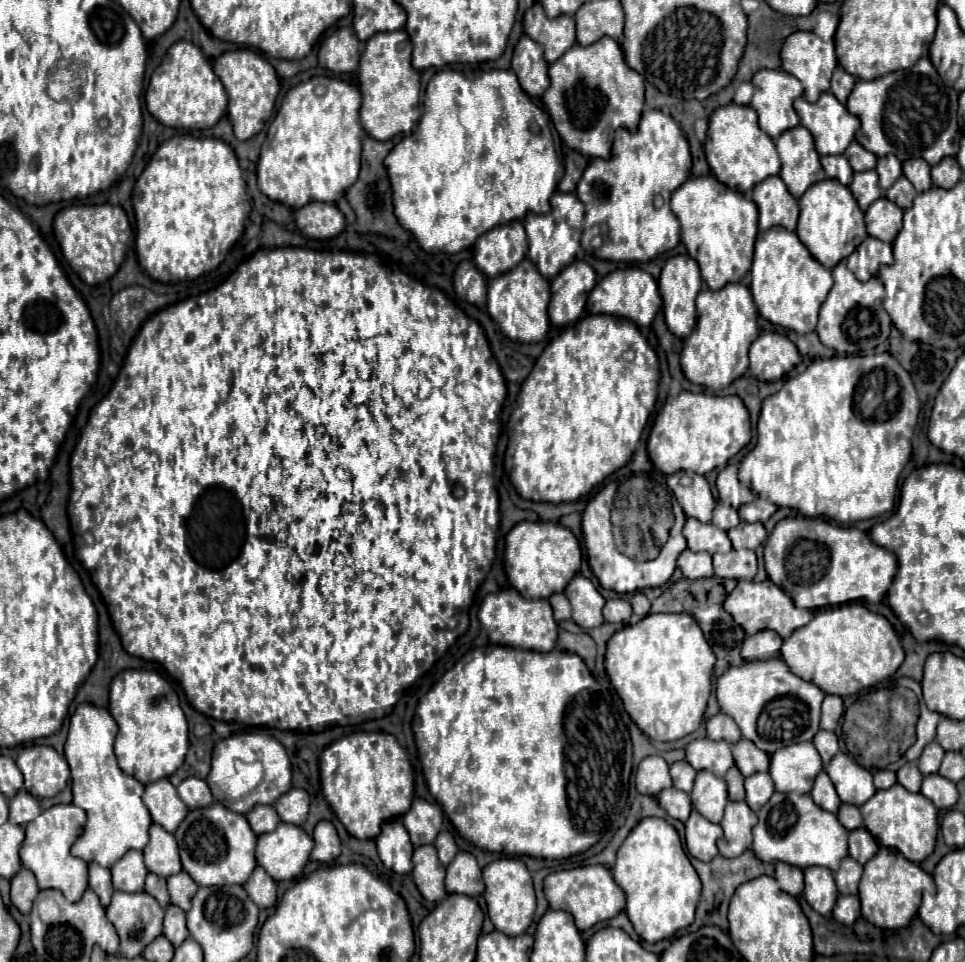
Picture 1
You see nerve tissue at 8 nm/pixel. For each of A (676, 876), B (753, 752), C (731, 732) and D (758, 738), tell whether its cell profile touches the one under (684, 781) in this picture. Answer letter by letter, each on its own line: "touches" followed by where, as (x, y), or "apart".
A: apart
B: apart
C: apart
D: apart

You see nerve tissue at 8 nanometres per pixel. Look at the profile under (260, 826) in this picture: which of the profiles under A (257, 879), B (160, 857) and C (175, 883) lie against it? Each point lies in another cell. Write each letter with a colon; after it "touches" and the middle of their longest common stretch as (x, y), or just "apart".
A: apart
B: apart
C: apart

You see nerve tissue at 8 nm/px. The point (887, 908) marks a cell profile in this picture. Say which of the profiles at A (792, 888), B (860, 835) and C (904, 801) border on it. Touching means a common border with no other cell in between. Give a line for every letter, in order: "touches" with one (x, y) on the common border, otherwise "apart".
A: apart
B: touches (872, 857)
C: touches (900, 854)

